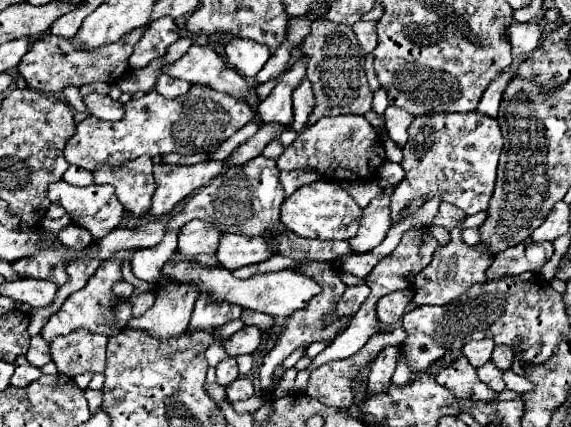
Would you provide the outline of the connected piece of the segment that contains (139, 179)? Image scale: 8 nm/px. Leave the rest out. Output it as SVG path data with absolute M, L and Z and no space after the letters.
M138 157L122 167L98 167L94 171L94 183L114 185L118 201L126 207L128 215L140 219L150 211L150 199L154 193L152 159Z

